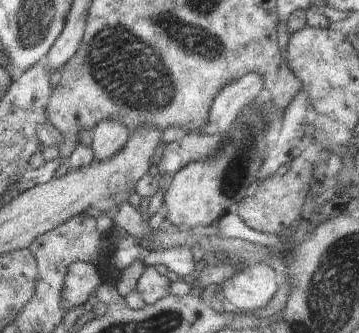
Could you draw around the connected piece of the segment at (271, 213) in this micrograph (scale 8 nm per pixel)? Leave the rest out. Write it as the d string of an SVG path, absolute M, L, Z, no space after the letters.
M307 154L296 156L290 164L291 167L287 173L281 175L275 172L275 174L261 179L253 188L254 191L233 208L249 228L280 236L280 232L289 228L293 222L300 220L301 206L308 196L313 172L309 168Z

